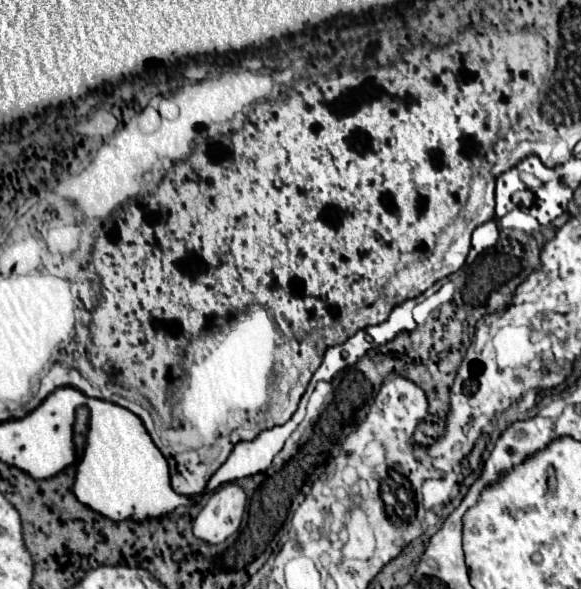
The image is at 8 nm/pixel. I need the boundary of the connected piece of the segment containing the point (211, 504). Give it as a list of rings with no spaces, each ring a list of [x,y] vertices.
[[[225,484],[207,500],[195,518],[193,534],[211,544],[223,542],[239,531],[247,505],[244,490],[235,484]]]

